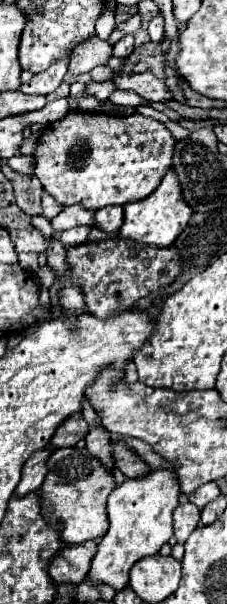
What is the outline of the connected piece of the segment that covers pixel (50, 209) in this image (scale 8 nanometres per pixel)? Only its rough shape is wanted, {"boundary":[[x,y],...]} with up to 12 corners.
{"boundary":[[41,195],[41,216],[53,218],[61,212],[53,196]]}

